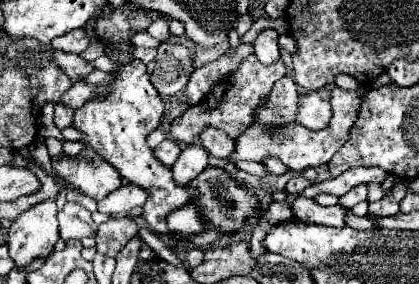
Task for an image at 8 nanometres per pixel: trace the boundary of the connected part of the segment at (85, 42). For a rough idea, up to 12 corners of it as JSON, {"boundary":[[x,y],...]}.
{"boundary":[[83,28],[55,38],[51,44],[63,52],[81,54],[89,46]]}

